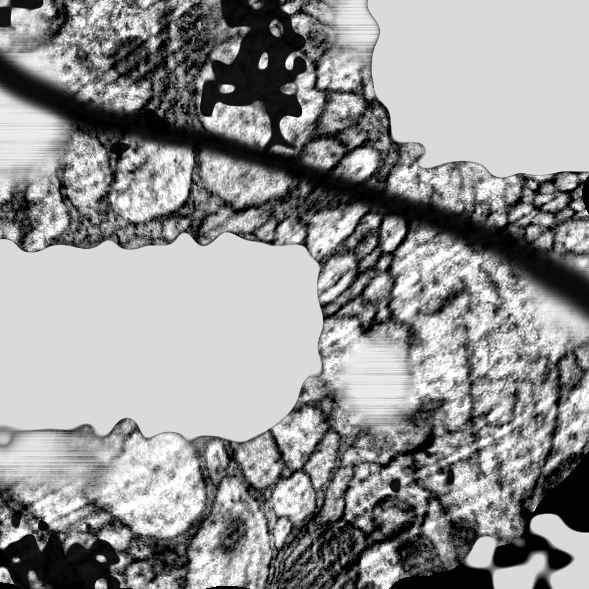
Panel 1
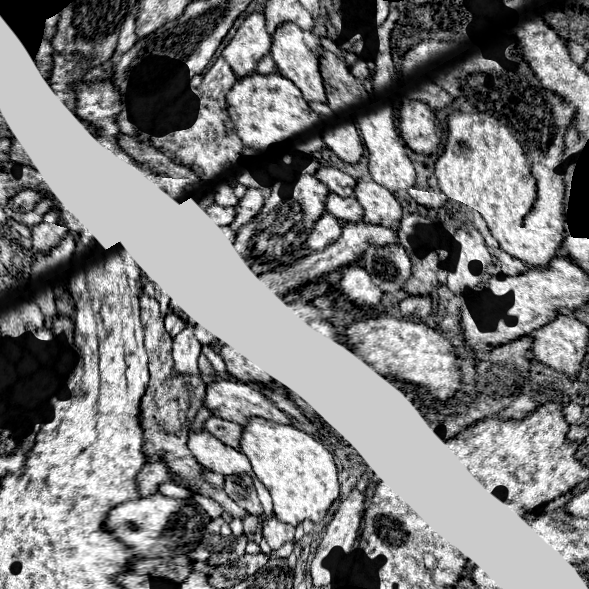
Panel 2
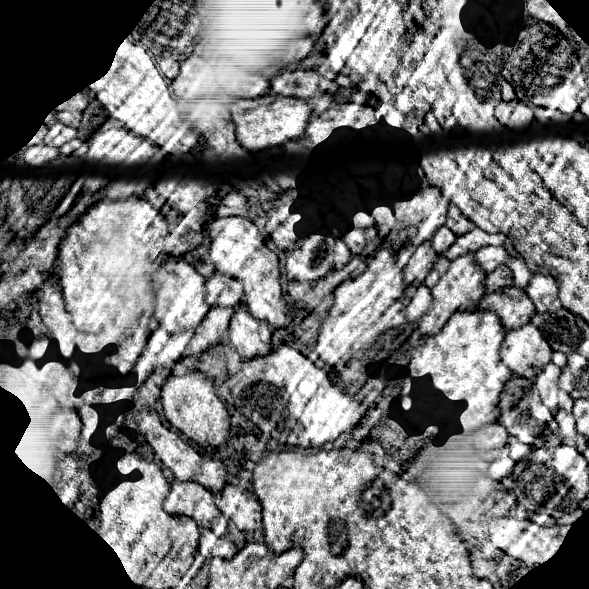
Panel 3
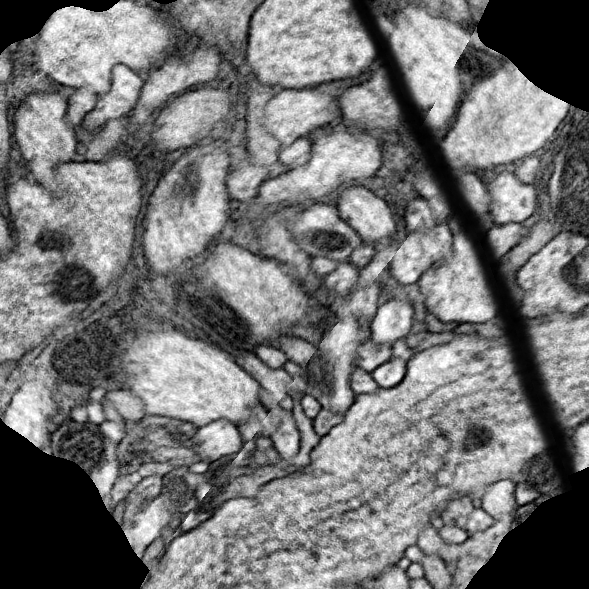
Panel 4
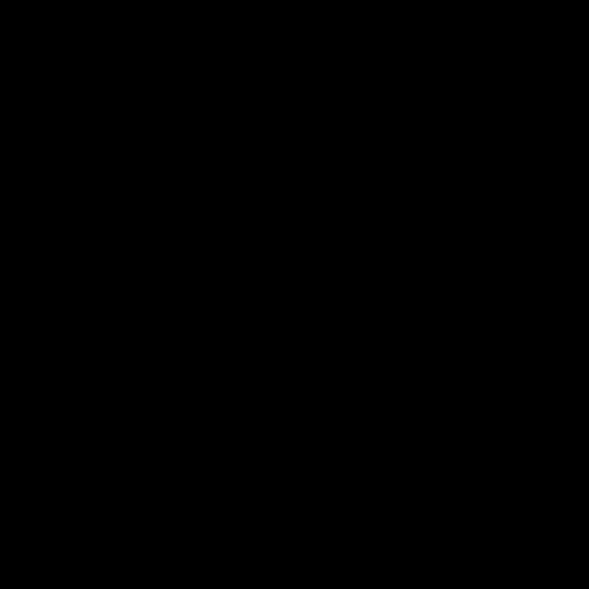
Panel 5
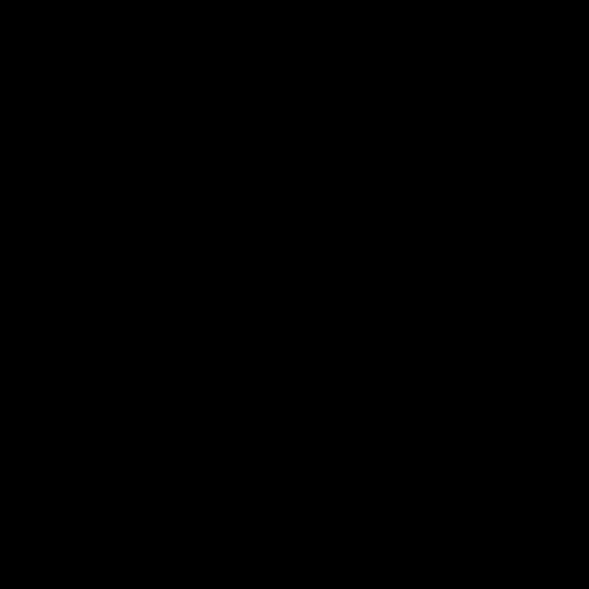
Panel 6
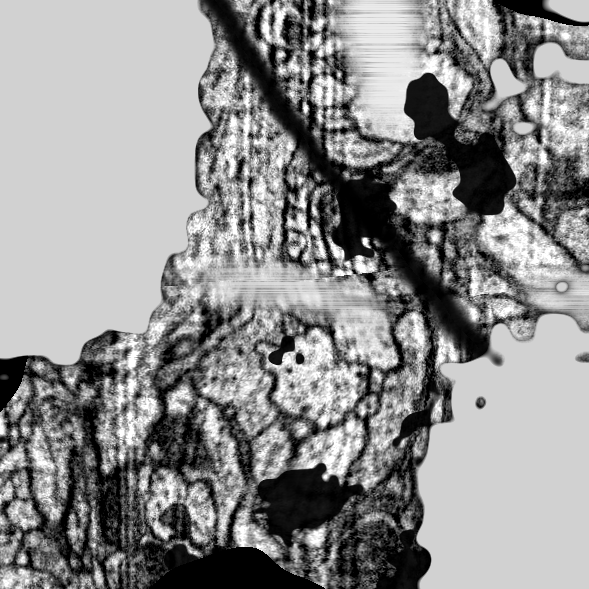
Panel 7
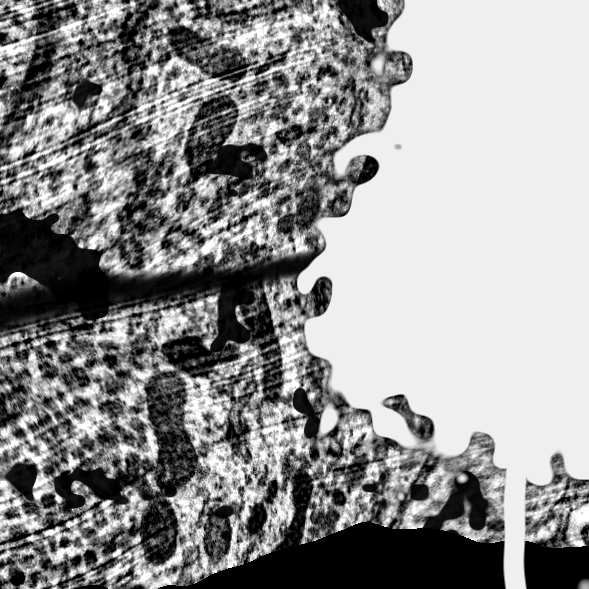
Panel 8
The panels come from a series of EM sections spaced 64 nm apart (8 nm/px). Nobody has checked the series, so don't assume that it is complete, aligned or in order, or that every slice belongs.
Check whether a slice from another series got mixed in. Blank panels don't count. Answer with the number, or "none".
8

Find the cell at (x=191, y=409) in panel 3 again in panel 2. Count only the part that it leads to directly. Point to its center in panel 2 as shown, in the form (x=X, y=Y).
(x=557, y=347)

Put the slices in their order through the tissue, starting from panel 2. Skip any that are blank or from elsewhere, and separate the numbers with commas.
2, 7, 1, 4, 3

